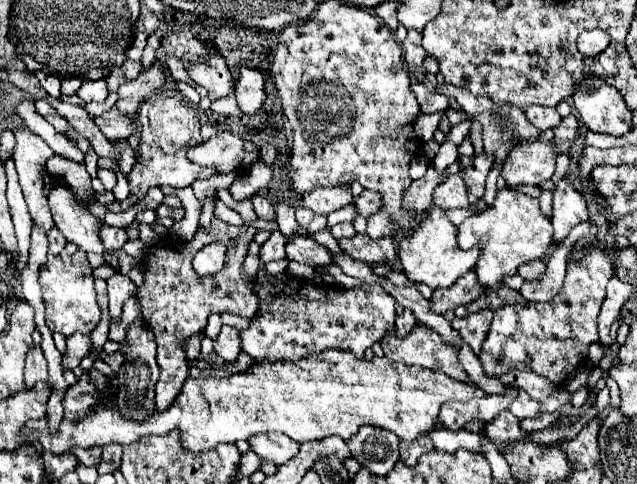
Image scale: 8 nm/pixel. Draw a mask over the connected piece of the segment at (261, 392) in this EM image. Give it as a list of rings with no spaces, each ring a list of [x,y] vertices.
[[[323,351],[321,355],[307,355],[305,359],[291,363],[291,361],[261,361],[253,365],[249,373],[239,373],[223,379],[215,377],[203,377],[203,379],[187,379],[181,393],[177,399],[171,403],[171,407],[163,413],[153,413],[145,421],[129,421],[121,417],[113,409],[95,409],[93,413],[85,415],[77,423],[65,421],[59,427],[59,433],[55,437],[49,435],[47,429],[47,419],[31,423],[35,427],[35,435],[29,435],[27,443],[31,445],[33,441],[39,441],[45,451],[51,453],[67,453],[73,447],[103,447],[109,443],[119,443],[119,445],[129,445],[139,441],[145,435],[167,435],[173,429],[181,431],[183,437],[183,447],[193,453],[209,451],[215,449],[219,443],[235,443],[239,439],[249,439],[259,433],[285,433],[297,443],[307,443],[315,439],[325,439],[329,435],[339,435],[341,439],[349,439],[355,435],[361,425],[373,425],[387,429],[395,433],[403,441],[411,441],[417,435],[427,435],[433,429],[441,427],[439,425],[439,411],[441,407],[451,401],[469,401],[471,397],[477,397],[477,387],[475,383],[463,383],[455,381],[453,377],[447,377],[445,373],[439,371],[429,371],[423,367],[407,367],[405,363],[395,363],[389,361],[387,357],[373,357],[371,361],[357,359],[353,353],[345,351]]]

